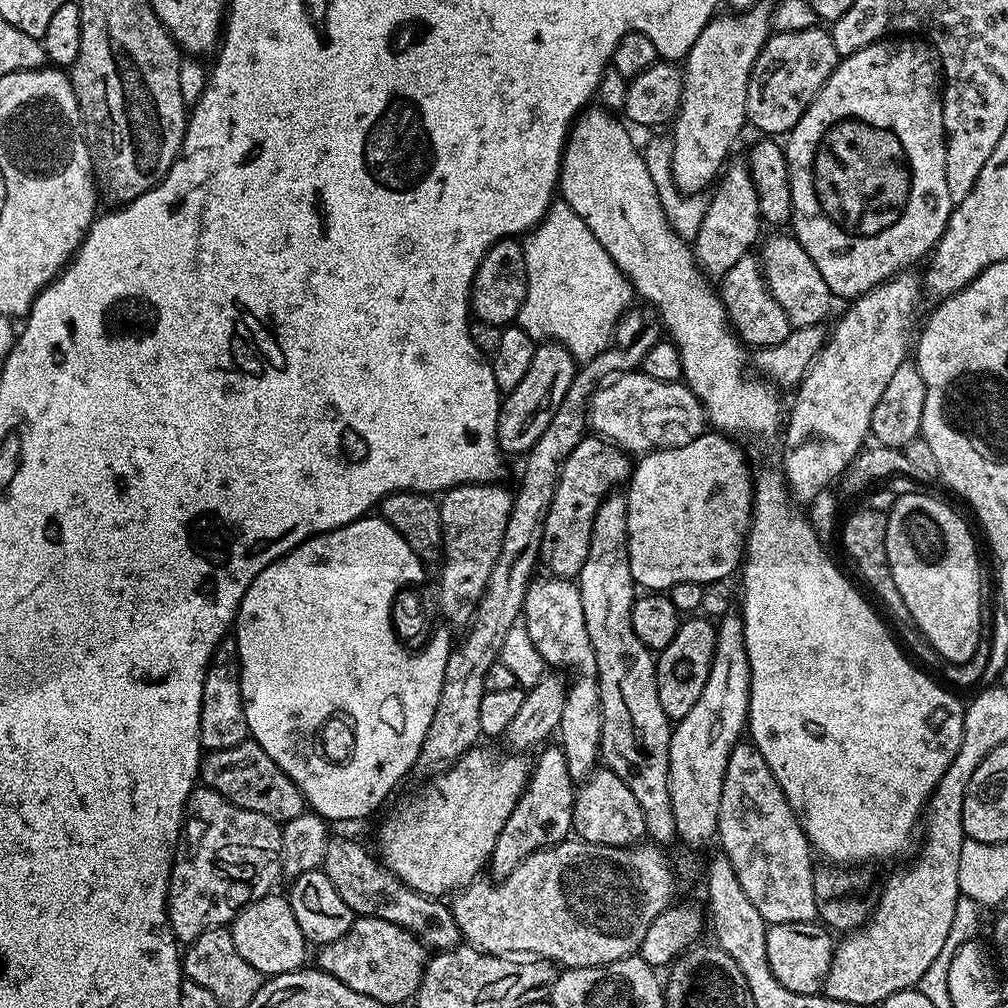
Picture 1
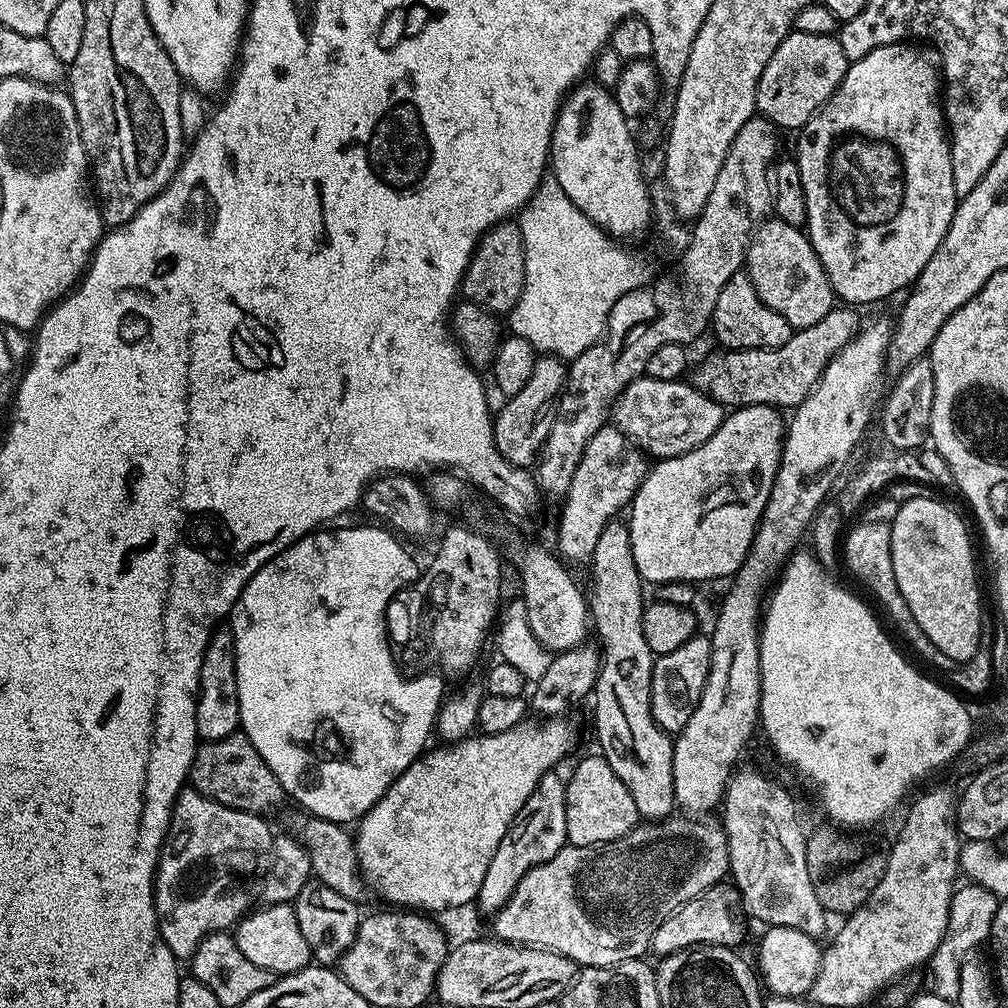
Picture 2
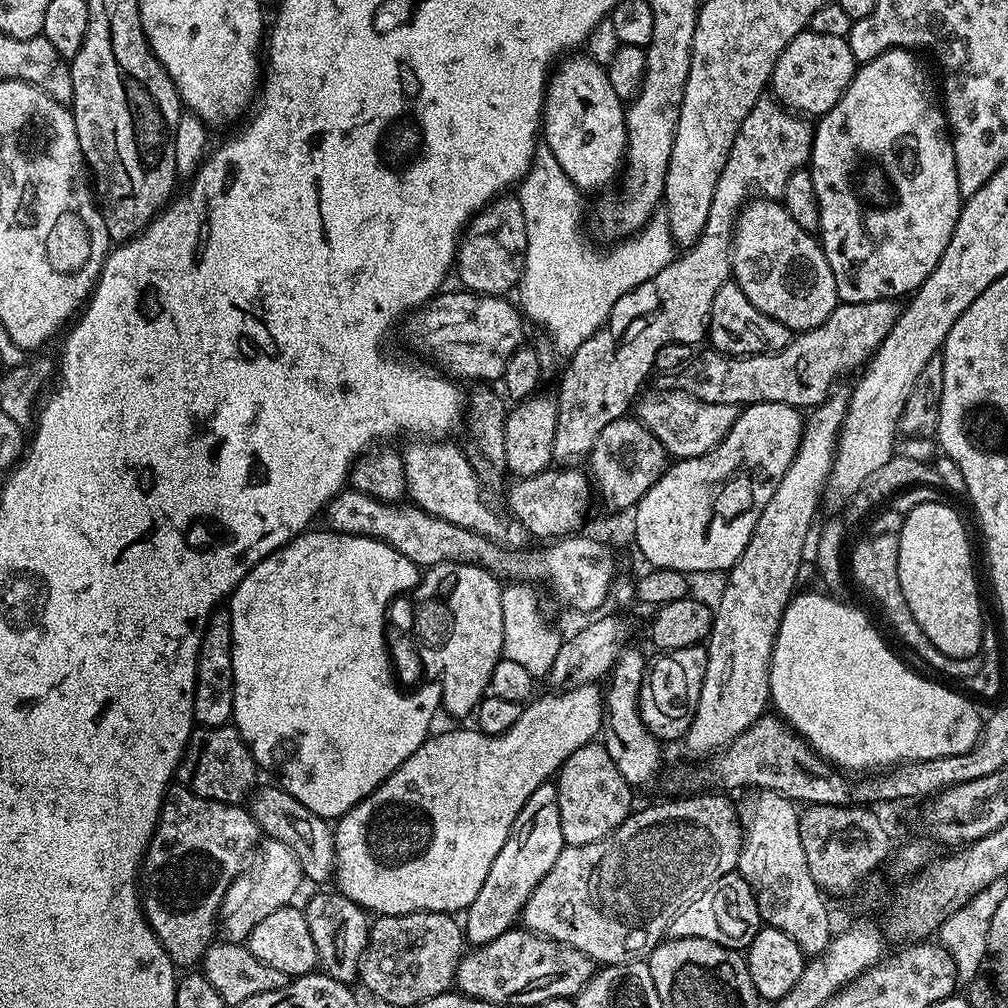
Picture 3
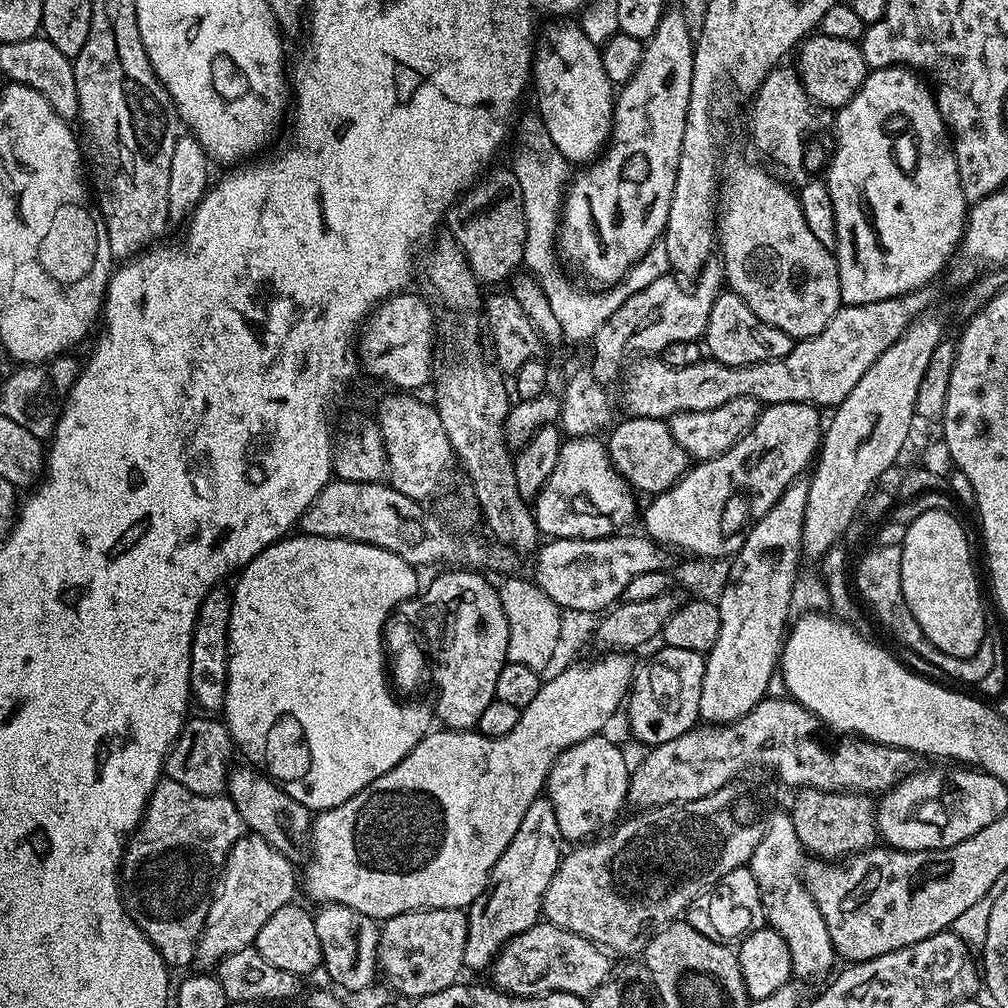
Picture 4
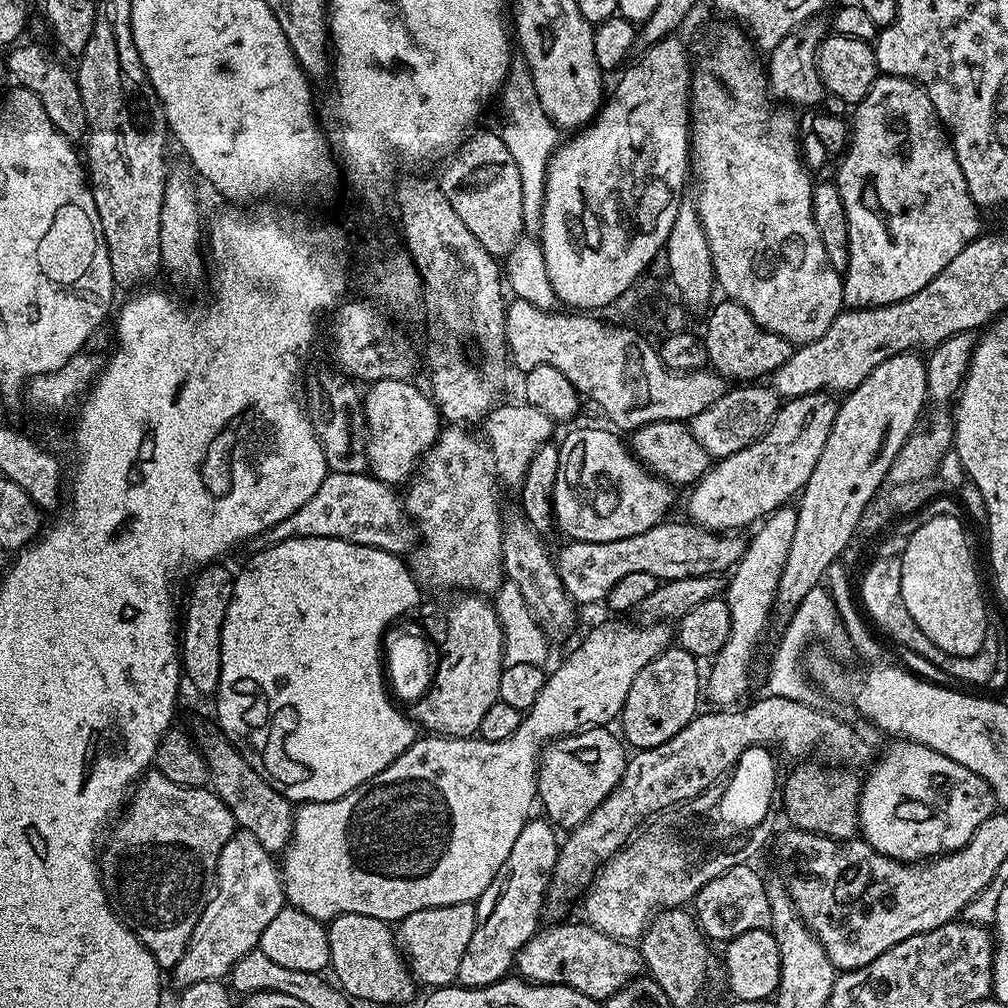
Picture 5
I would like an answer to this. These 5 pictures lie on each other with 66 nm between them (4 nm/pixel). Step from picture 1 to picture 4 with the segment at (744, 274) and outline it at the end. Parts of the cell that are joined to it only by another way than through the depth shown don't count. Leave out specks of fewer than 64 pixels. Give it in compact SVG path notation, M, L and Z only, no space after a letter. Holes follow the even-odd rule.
M731 290L721 291L714 306L710 306L710 318L702 337L703 347L711 359L726 366L746 366L766 362L774 358L786 358L790 354L794 341L782 330L762 322L741 296ZM708 347L708 348L707 348Z

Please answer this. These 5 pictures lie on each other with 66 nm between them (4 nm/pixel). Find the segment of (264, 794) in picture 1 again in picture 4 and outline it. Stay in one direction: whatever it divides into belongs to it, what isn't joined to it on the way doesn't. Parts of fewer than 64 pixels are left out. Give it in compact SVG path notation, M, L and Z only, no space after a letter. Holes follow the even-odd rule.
M192 718L185 723L180 737L172 743L172 748L164 758L163 775L178 782L178 786L186 786L186 790L194 794L219 796L228 786L228 773L234 764L232 761L234 745L228 732L228 725L223 719L204 719L208 720Z

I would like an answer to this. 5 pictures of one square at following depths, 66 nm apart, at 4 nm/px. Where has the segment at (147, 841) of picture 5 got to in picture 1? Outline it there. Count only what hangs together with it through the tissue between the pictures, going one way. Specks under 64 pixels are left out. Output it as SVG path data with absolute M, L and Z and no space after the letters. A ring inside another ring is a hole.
M196 787L190 794L186 812L188 817L185 819L182 829L182 843L178 848L178 858L172 861L172 873L168 879L168 924L172 928L172 932L176 935L177 941L184 946L191 944L192 941L199 938L202 934L206 934L206 930L231 925L232 921L236 919L237 914L247 904L252 904L255 900L261 900L262 897L269 895L275 889L272 887L275 886L276 879L281 879L282 857L284 854L284 834L281 825L270 818L266 818L260 812L234 806L229 800L222 798L222 794L218 794L212 788Z

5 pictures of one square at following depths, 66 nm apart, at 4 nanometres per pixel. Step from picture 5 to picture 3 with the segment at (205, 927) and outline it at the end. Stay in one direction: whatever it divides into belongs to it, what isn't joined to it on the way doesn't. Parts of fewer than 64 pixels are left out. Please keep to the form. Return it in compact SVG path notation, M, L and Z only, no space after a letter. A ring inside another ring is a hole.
M261 839L258 855L226 890L218 917L219 935L228 942L247 941L250 930L254 930L254 926L262 922L262 918L274 914L274 910L289 907L295 901L292 899L295 898L300 883L305 883L305 880L304 871L300 868L298 858L294 858L290 846L282 846L282 842L277 840Z

